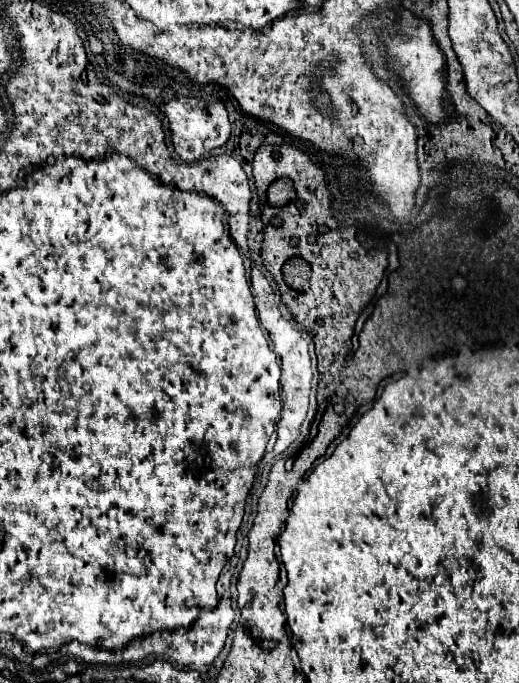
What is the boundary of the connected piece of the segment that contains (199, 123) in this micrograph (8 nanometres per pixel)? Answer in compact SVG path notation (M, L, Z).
M174 97L172 101L164 103L160 107L160 111L166 115L168 123L170 123L170 133L172 133L172 143L174 143L174 151L176 155L186 161L198 161L202 159L206 153L210 153L216 147L222 147L228 137L230 137L230 121L228 121L228 111L224 107L224 103L206 103L202 99L194 99L194 97Z

